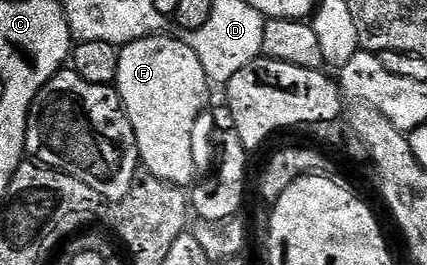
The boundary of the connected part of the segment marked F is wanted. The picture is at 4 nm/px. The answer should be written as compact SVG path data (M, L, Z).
M160 33L138 39L120 50L117 90L133 125L133 133L137 137L139 162L145 168L146 174L171 183L175 187L187 189L197 179L194 131L199 123L199 114L207 103L209 84L205 69L201 69L201 61L197 61L197 53L193 53L193 49L182 38L174 39L167 34Z

